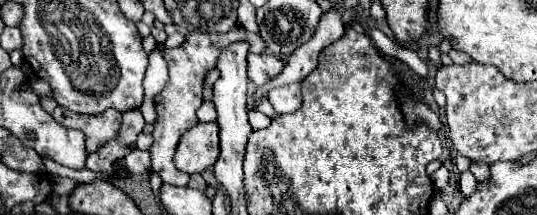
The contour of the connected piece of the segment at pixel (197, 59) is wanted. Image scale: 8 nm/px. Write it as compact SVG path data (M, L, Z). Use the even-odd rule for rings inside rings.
M235 26L231 32L227 34L207 34L207 32L191 32L187 34L187 42L179 48L167 48L165 50L165 60L169 64L169 84L165 86L165 90L161 94L155 96L155 110L159 114L155 128L153 128L153 144L149 148L151 154L151 172L159 174L163 184L173 184L173 186L187 186L189 176L185 172L179 172L173 164L173 154L175 148L179 144L179 138L185 130L193 128L197 124L197 108L203 102L203 80L205 80L205 72L215 68L219 50L225 48L231 42L237 40L247 40L251 44L251 52L263 52L265 44L263 38L259 34L247 32L241 26Z

